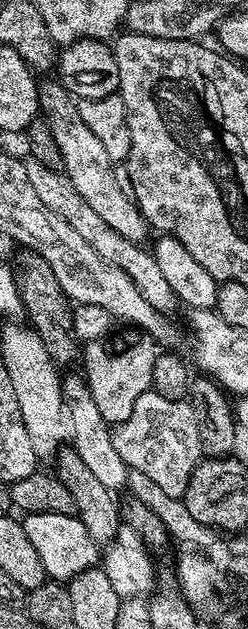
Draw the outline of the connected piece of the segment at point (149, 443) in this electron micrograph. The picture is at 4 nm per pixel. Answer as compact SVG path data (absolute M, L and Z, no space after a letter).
M153 391L140 395L136 407L132 407L132 415L128 415L124 423L113 426L110 433L117 454L129 470L148 475L148 479L168 495L185 498L194 468L204 457L200 431L196 427L196 411L189 400L164 399L164 395Z

